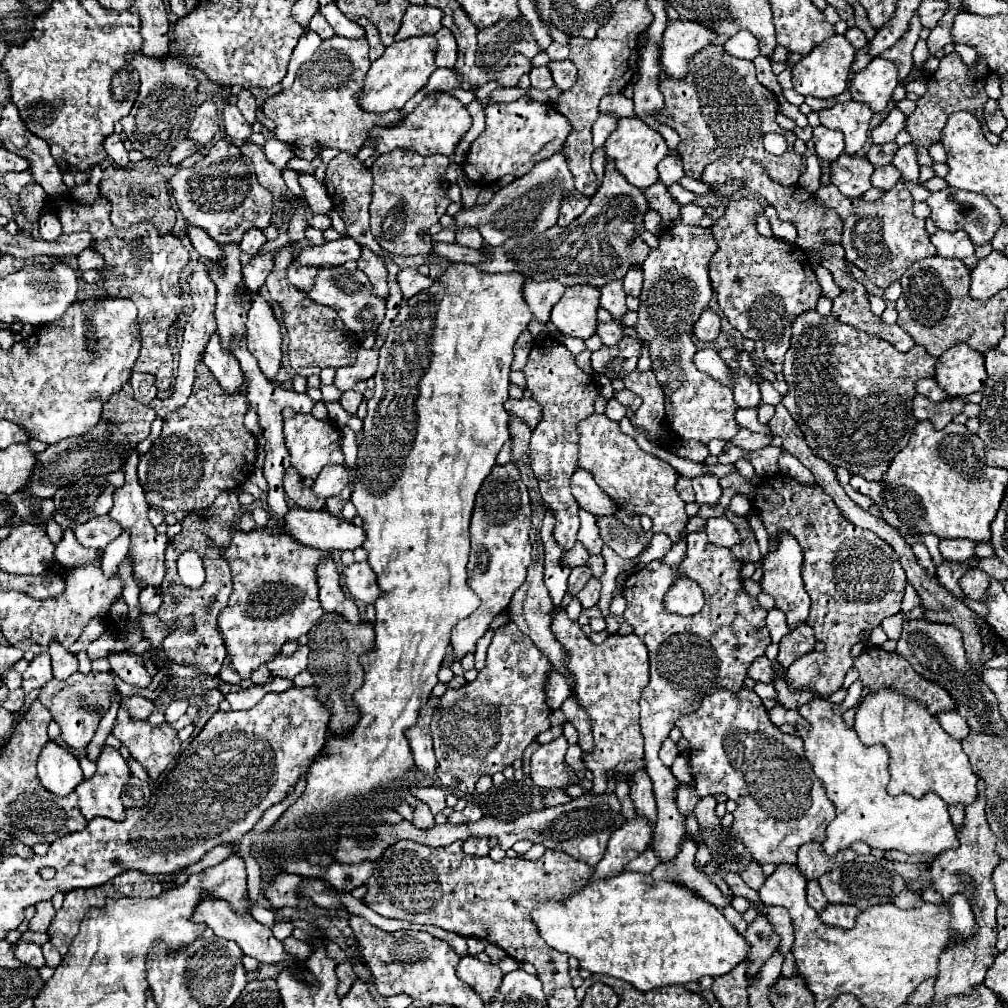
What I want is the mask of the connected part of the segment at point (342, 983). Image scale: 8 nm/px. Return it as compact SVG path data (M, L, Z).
M349 961L337 965L337 977L339 977L339 987L337 987L337 995L339 995L339 997L345 997L345 995L349 993L349 989L351 989L351 985L359 979L359 977L355 975L353 965L351 965Z

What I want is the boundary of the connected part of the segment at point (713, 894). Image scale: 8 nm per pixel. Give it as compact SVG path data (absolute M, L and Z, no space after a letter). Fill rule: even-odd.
M687 839L681 845L681 851L679 851L677 859L673 859L669 863L659 863L653 869L653 877L655 879L669 879L669 881L675 881L675 883L683 883L685 887L699 891L705 901L713 903L719 909L731 905L733 899L723 895L719 891L719 887L713 885L713 881L705 873L695 869L695 865L693 865L695 853L697 853L697 845L691 839Z

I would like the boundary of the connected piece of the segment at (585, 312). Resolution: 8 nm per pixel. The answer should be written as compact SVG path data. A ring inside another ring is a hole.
M589 285L567 287L559 303L553 307L551 321L563 333L589 339L597 329L597 309L601 291Z

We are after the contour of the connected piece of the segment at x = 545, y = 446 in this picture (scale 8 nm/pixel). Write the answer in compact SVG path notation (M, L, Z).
M551 339L549 343L535 343L529 351L527 365L523 367L527 377L527 389L543 409L543 419L531 435L531 469L541 489L541 497L547 509L555 515L553 537L565 551L577 543L579 531L579 505L571 493L571 475L577 469L577 425L595 413L593 403L597 399L597 387L591 375L577 367L575 355Z

